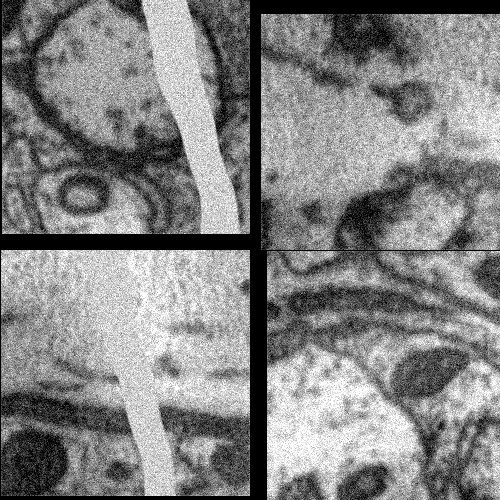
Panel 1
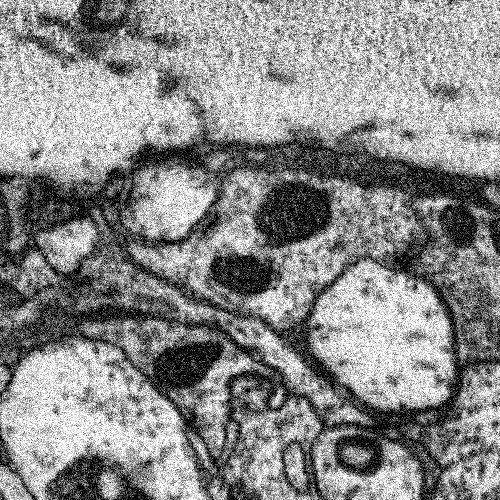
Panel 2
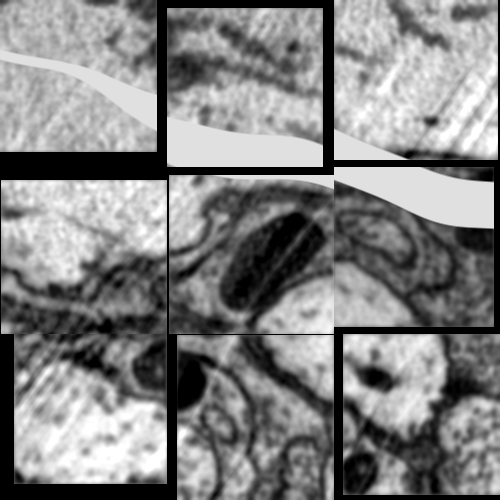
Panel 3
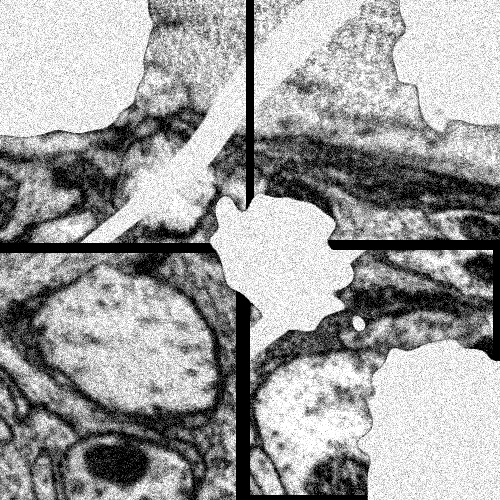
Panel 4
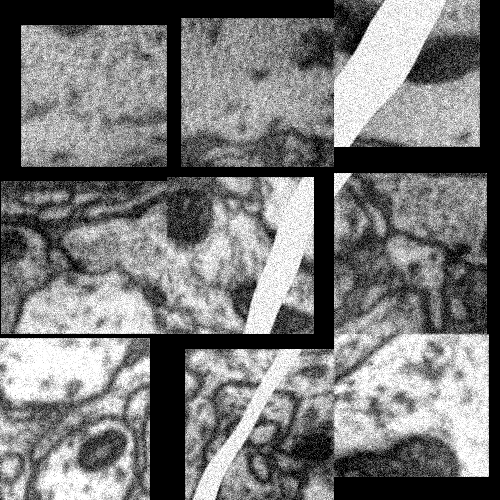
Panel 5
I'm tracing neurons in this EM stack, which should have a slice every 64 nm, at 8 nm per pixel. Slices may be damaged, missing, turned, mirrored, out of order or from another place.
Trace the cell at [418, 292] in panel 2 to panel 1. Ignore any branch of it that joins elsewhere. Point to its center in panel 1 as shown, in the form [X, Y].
[116, 76]

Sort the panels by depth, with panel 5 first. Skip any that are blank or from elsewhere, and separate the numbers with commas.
5, 4, 2, 1, 3

